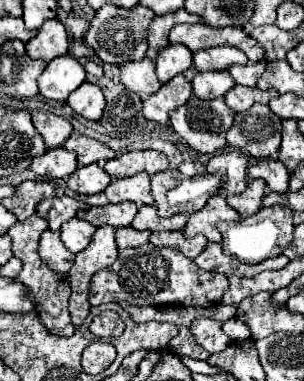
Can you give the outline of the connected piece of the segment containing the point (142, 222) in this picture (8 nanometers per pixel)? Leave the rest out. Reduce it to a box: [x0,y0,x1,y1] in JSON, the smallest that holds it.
[131,206,187,230]

